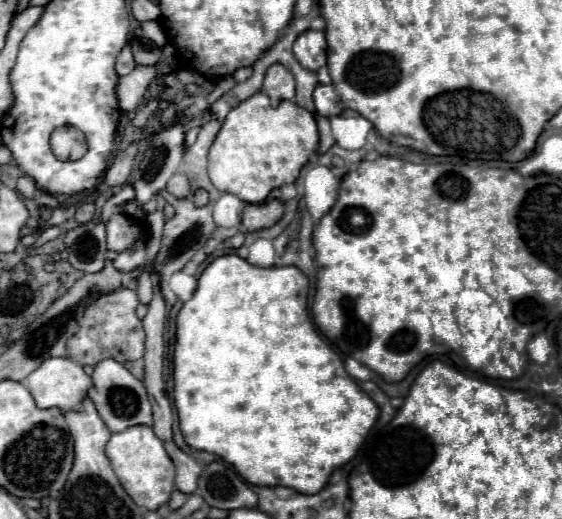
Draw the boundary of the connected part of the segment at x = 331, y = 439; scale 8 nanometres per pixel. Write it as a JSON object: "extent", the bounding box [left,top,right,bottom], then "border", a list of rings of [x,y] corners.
{"extent":[173,254,379,494],"border":[[[227,254],[215,258],[199,276],[197,290],[189,302],[183,304],[177,316],[177,342],[173,354],[173,380],[175,380],[175,406],[179,412],[179,426],[187,444],[195,450],[207,450],[221,456],[225,462],[233,464],[237,472],[255,486],[289,486],[301,494],[317,494],[313,490],[323,490],[329,482],[329,476],[335,468],[347,464],[355,458],[369,430],[379,418],[379,406],[357,386],[357,382],[347,374],[341,356],[319,336],[315,330],[309,312],[307,312],[307,294],[309,280],[295,266],[273,266],[259,268],[251,266],[247,260],[237,254]]]}

